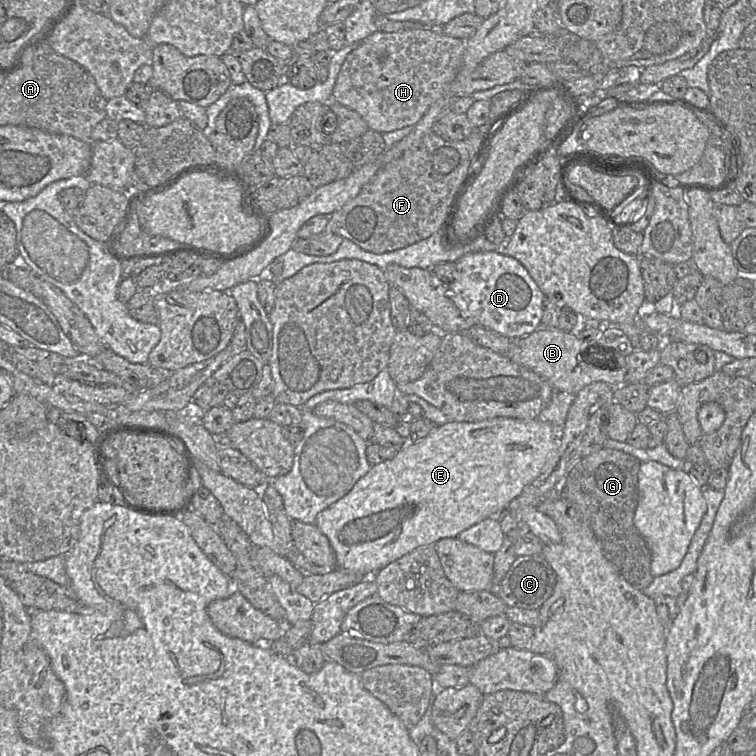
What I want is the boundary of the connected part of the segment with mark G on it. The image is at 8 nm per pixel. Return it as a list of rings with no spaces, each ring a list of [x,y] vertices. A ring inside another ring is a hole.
[[[601,448],[575,462],[559,486],[559,497],[566,504],[568,515],[591,529],[603,555],[616,571],[634,588],[643,591],[652,583],[654,577],[650,569],[651,550],[634,525],[640,464],[638,458],[621,450]]]

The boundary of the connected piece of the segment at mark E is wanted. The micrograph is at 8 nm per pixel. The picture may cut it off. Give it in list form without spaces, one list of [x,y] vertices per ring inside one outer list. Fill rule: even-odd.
[[[495,417],[476,422],[449,421],[446,424],[435,427],[424,438],[408,441],[392,458],[372,465],[371,469],[355,483],[346,495],[317,514],[315,525],[330,541],[336,556],[336,568],[375,574],[391,562],[418,547],[433,545],[445,537],[457,537],[460,532],[477,522],[490,517],[500,517],[506,512],[509,503],[518,497],[524,488],[544,471],[549,456],[558,449],[558,435],[559,431],[553,424],[539,418],[523,420]]]

